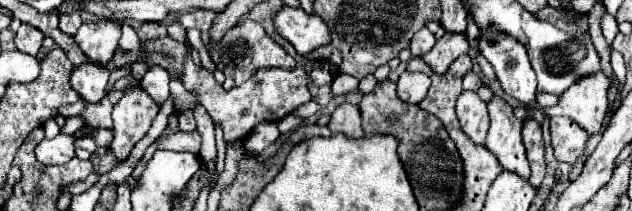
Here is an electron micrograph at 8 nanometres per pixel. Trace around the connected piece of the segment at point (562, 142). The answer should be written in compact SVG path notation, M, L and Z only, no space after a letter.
M551 117L549 125L551 125L551 145L555 151L555 159L573 165L577 157L583 153L589 133L581 129L575 121L565 117Z

